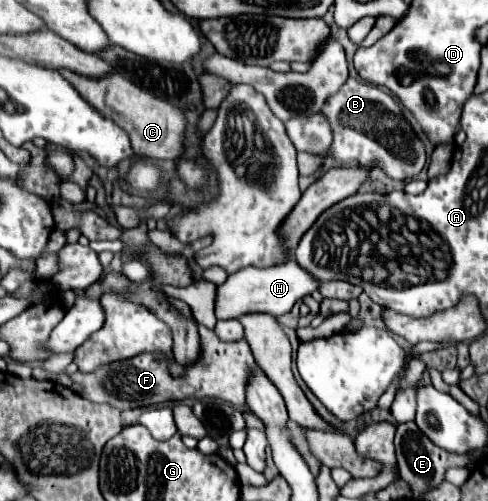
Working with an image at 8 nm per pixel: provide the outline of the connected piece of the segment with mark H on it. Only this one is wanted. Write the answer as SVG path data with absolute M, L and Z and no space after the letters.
M293 257L287 263L271 265L265 269L251 267L241 269L239 273L233 273L227 277L223 285L217 289L217 301L215 301L215 315L217 319L235 319L243 313L269 313L273 317L281 317L291 307L301 301L305 295L311 295L317 291L321 281L313 277L307 269L303 269Z

